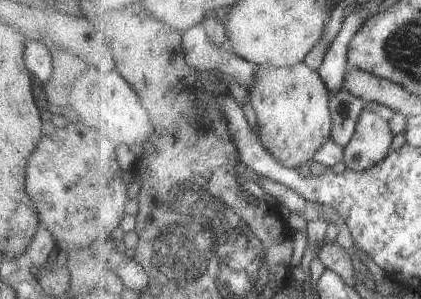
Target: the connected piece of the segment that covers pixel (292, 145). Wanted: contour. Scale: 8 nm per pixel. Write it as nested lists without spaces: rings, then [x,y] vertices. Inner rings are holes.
[[[305,61],[293,67],[260,66],[254,82],[251,84],[248,98],[256,112],[259,135],[264,146],[271,152],[276,160],[284,166],[293,169],[300,168],[302,164],[314,161],[314,155],[328,142],[333,131],[331,115],[331,91],[324,82],[323,76]]]

